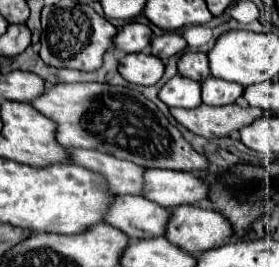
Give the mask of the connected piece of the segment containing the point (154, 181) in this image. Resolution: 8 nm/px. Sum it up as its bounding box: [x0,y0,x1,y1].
[143,169,209,209]

